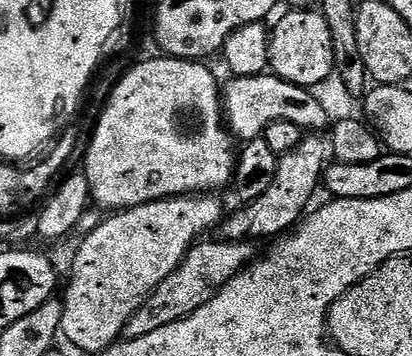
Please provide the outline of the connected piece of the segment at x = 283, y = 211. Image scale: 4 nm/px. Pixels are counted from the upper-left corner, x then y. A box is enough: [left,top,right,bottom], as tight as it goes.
[218,135,330,243]

